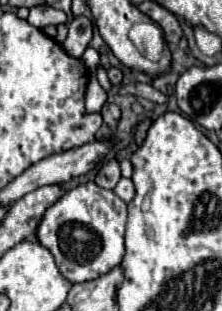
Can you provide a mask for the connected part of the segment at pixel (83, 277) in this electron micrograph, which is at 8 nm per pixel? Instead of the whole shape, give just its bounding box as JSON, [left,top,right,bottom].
[35,182,127,284]

